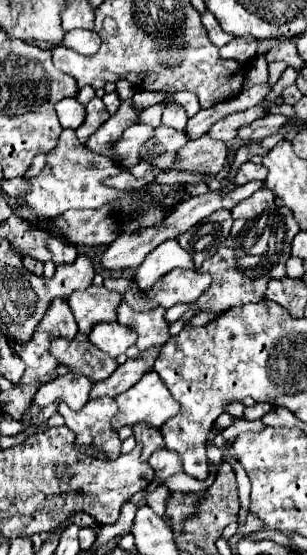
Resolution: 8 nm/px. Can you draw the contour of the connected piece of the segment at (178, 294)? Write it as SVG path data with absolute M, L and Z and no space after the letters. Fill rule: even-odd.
M172 270L160 278L150 290L142 290L134 280L124 292L124 300L132 310L154 310L158 306L172 308L180 302L196 302L208 290L210 278L196 270Z

